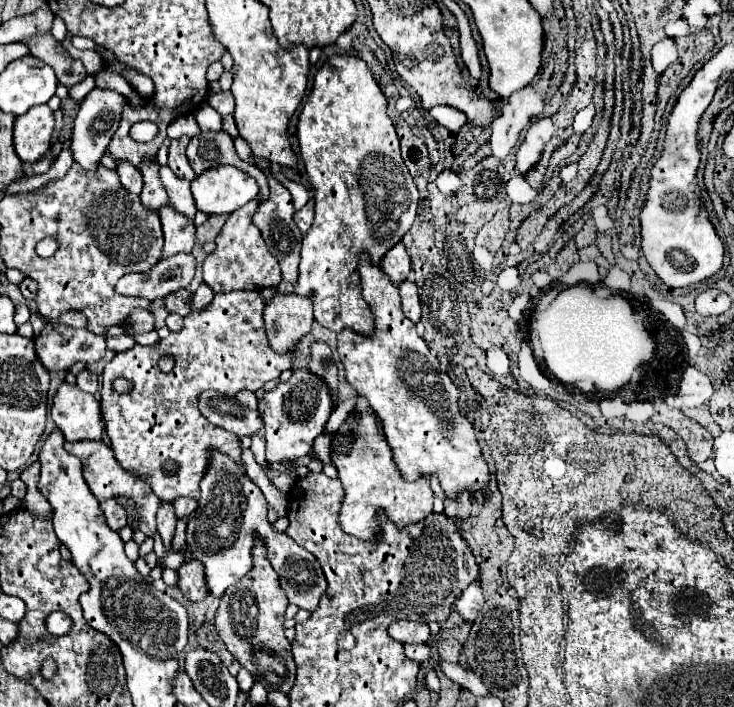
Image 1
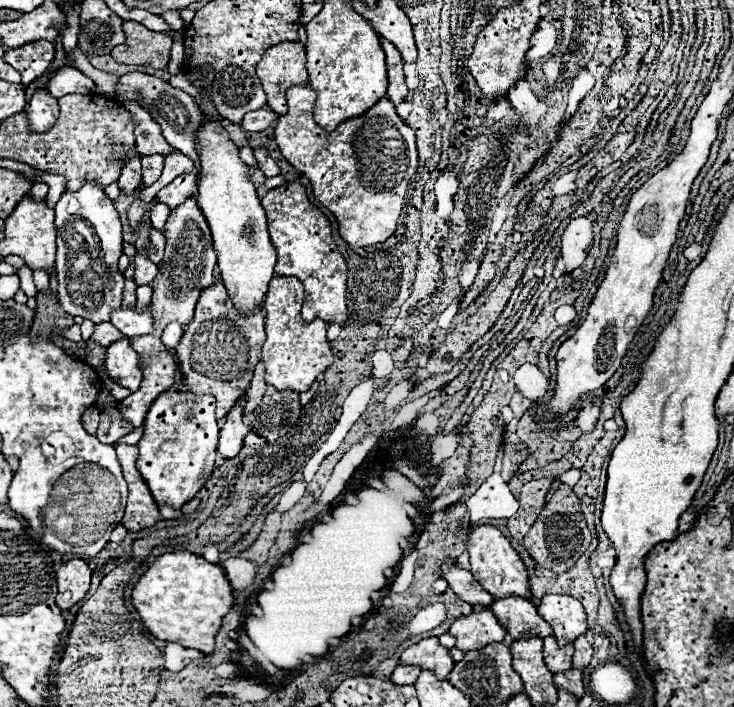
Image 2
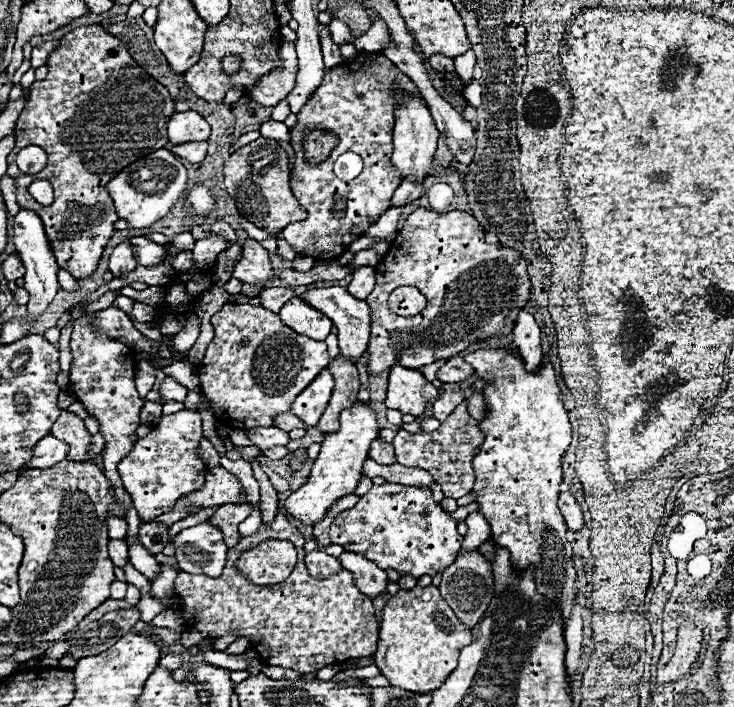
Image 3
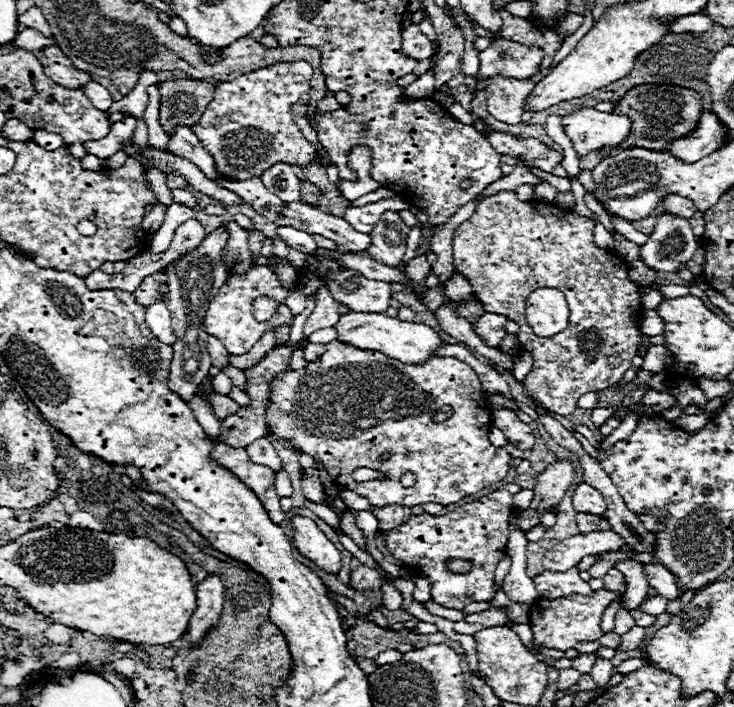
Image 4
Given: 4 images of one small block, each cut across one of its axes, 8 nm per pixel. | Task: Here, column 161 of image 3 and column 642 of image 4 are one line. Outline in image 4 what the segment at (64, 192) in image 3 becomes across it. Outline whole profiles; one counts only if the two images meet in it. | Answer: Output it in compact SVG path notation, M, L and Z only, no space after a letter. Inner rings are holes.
M638 84L628 90L620 100L614 102L614 112L620 116L630 116L632 132L618 144L620 148L646 148L646 150L666 150L672 140L690 136L702 116L702 96L690 88L680 86L660 86L660 84Z

